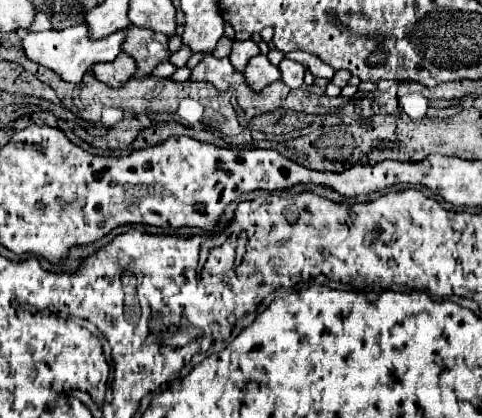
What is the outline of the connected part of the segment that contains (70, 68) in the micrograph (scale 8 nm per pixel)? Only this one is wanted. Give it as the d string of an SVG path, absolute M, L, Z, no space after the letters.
M79 24L79 26L71 26L65 30L47 30L47 32L29 32L23 36L23 50L27 54L29 60L51 68L53 72L57 72L65 82L81 82L83 74L99 62L111 62L115 60L121 52L123 52L123 42L127 38L127 28L113 32L105 38L91 38L89 34L89 26L87 24Z

